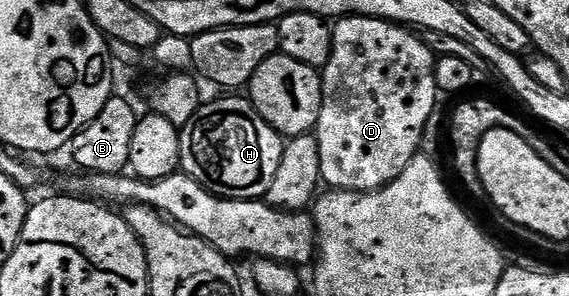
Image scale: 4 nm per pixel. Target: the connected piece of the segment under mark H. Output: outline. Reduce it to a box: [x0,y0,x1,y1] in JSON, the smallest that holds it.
[179,95,285,201]

